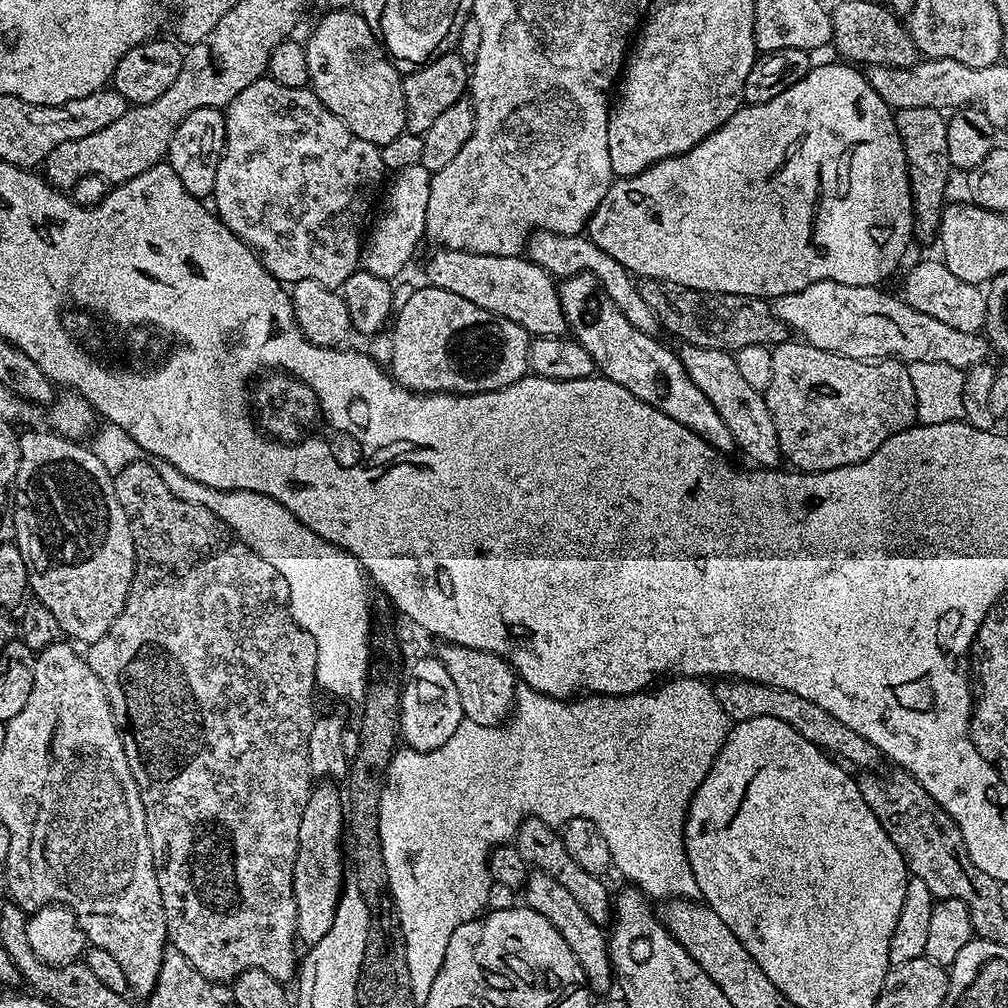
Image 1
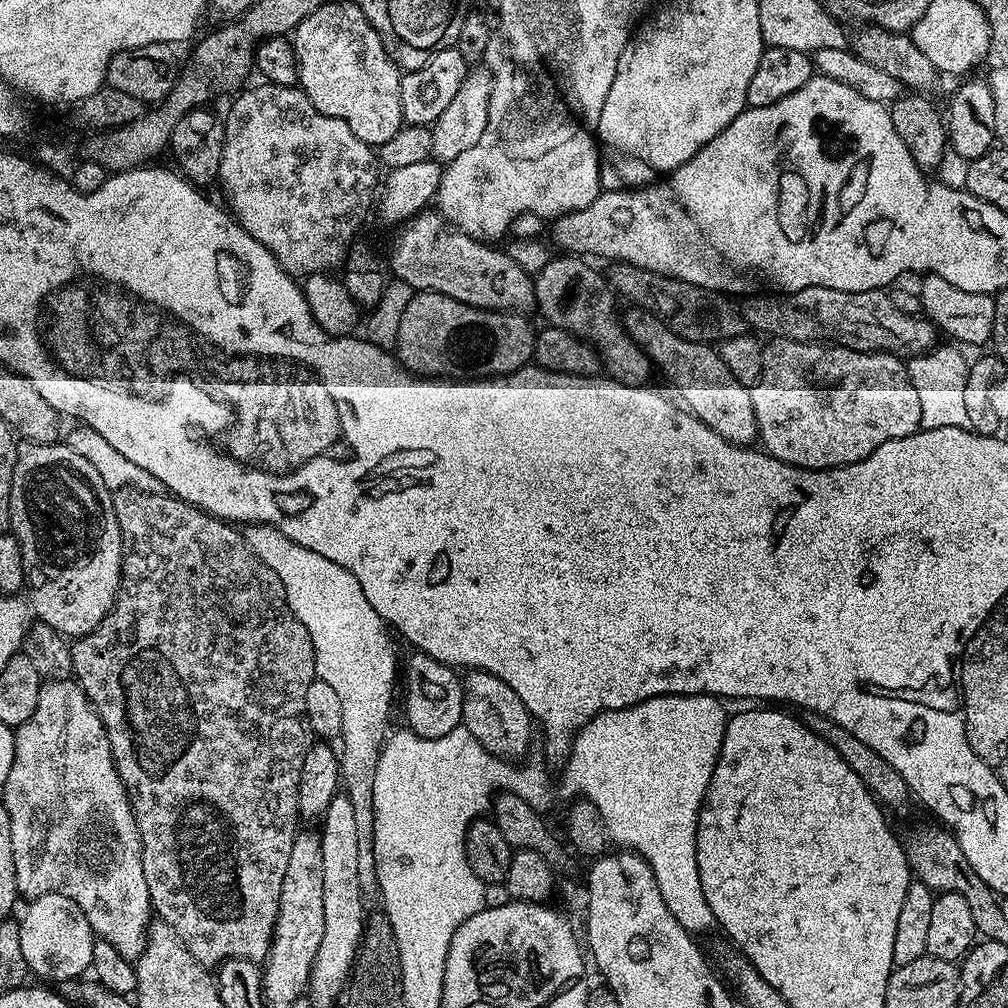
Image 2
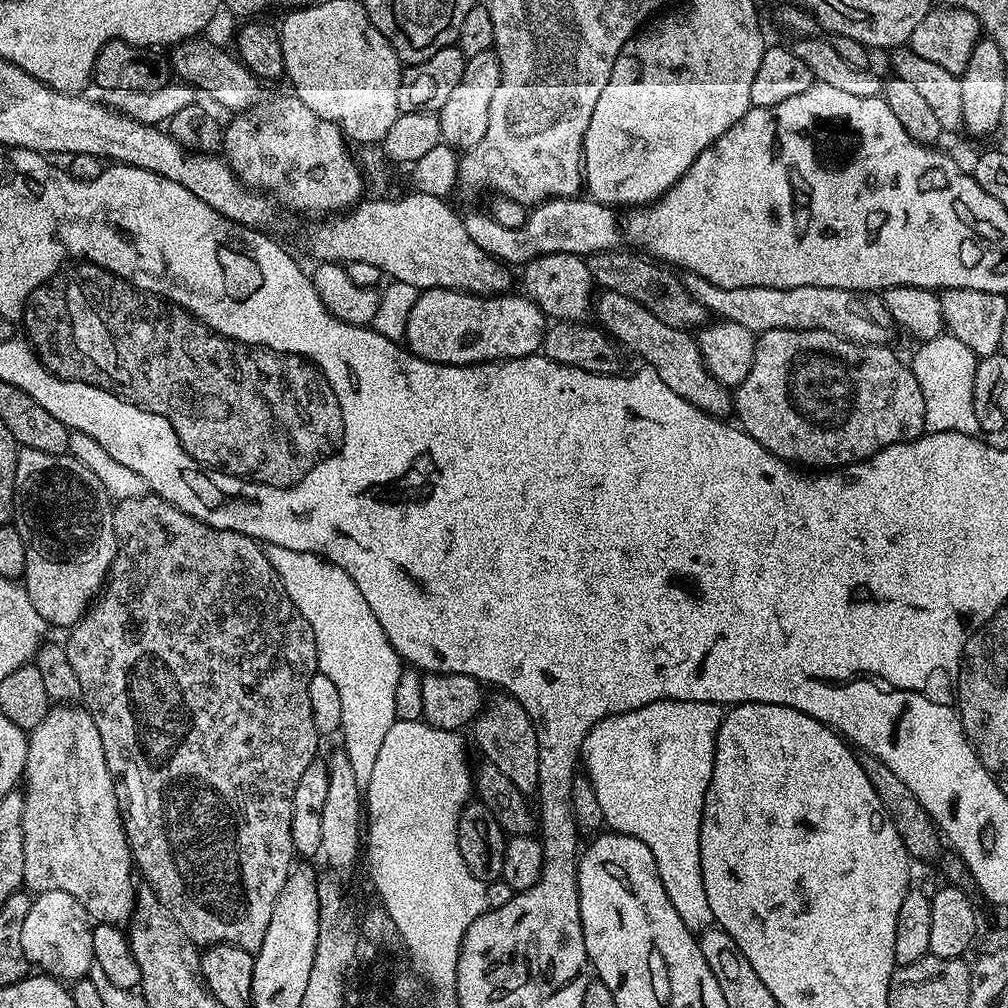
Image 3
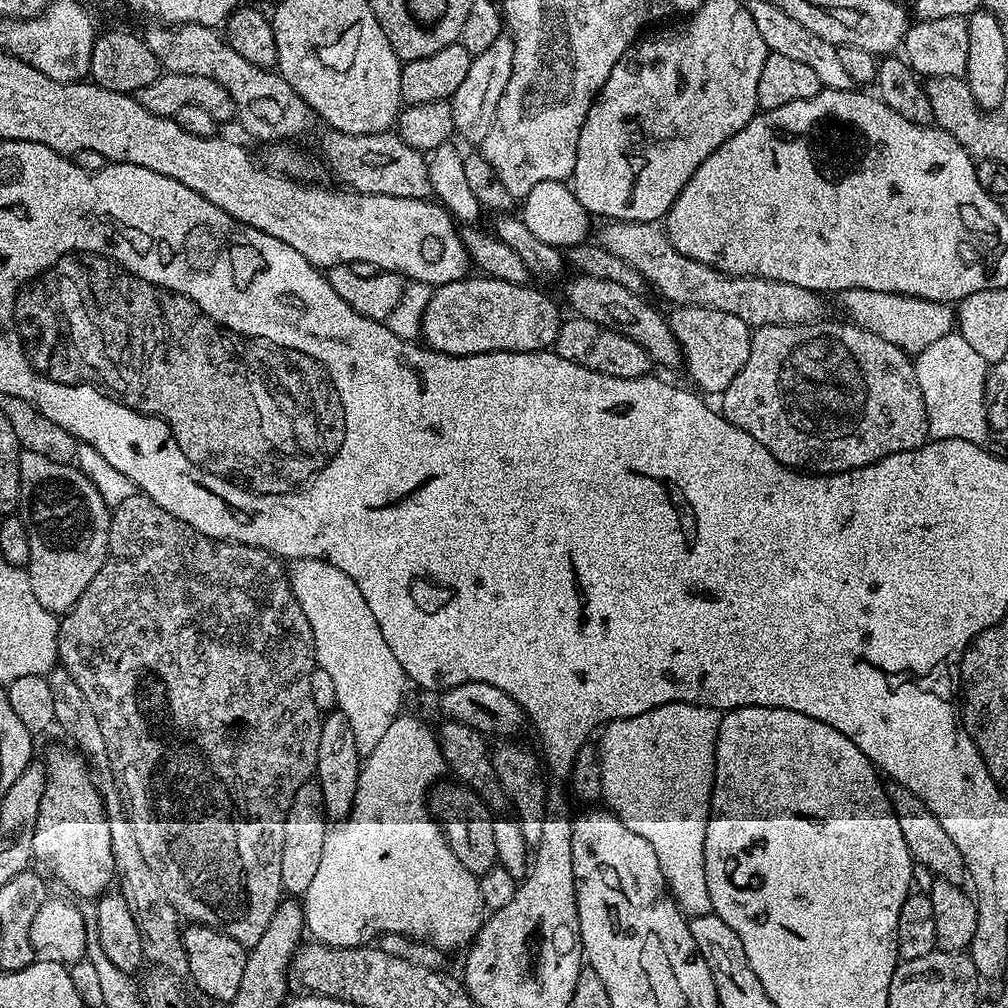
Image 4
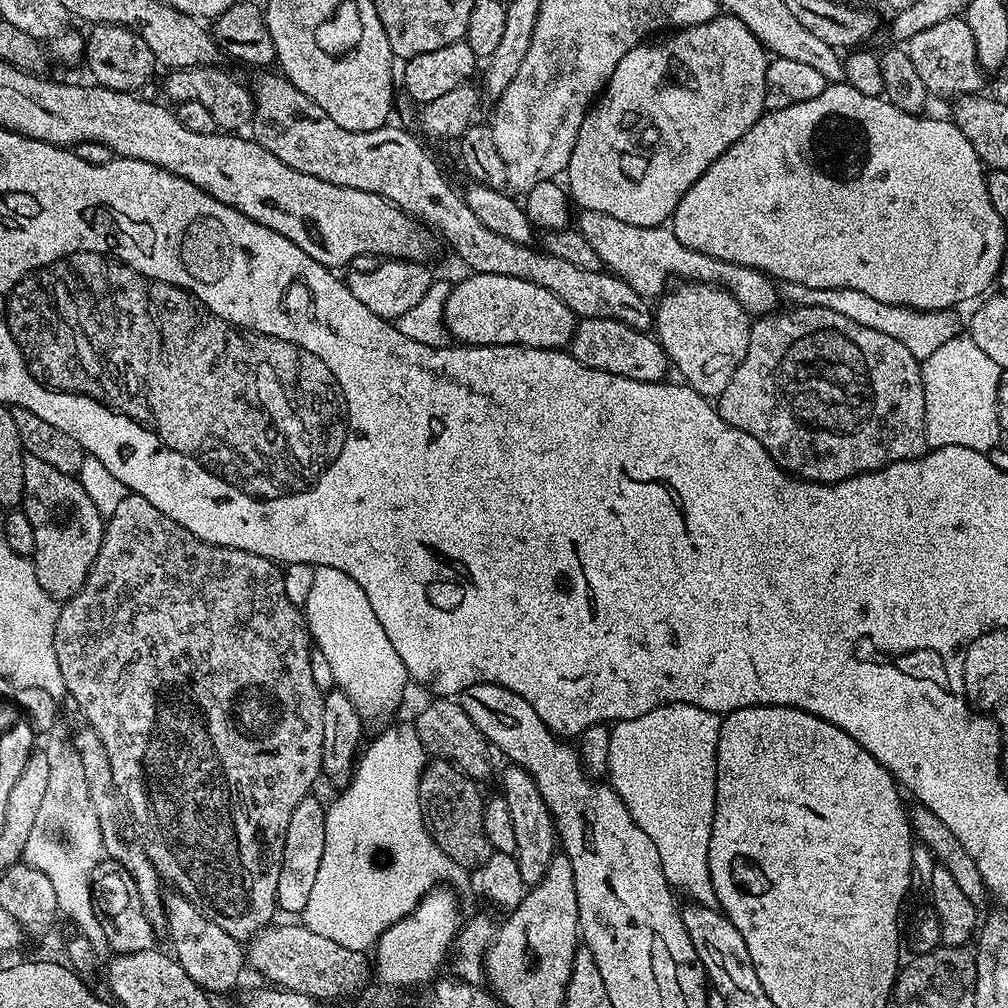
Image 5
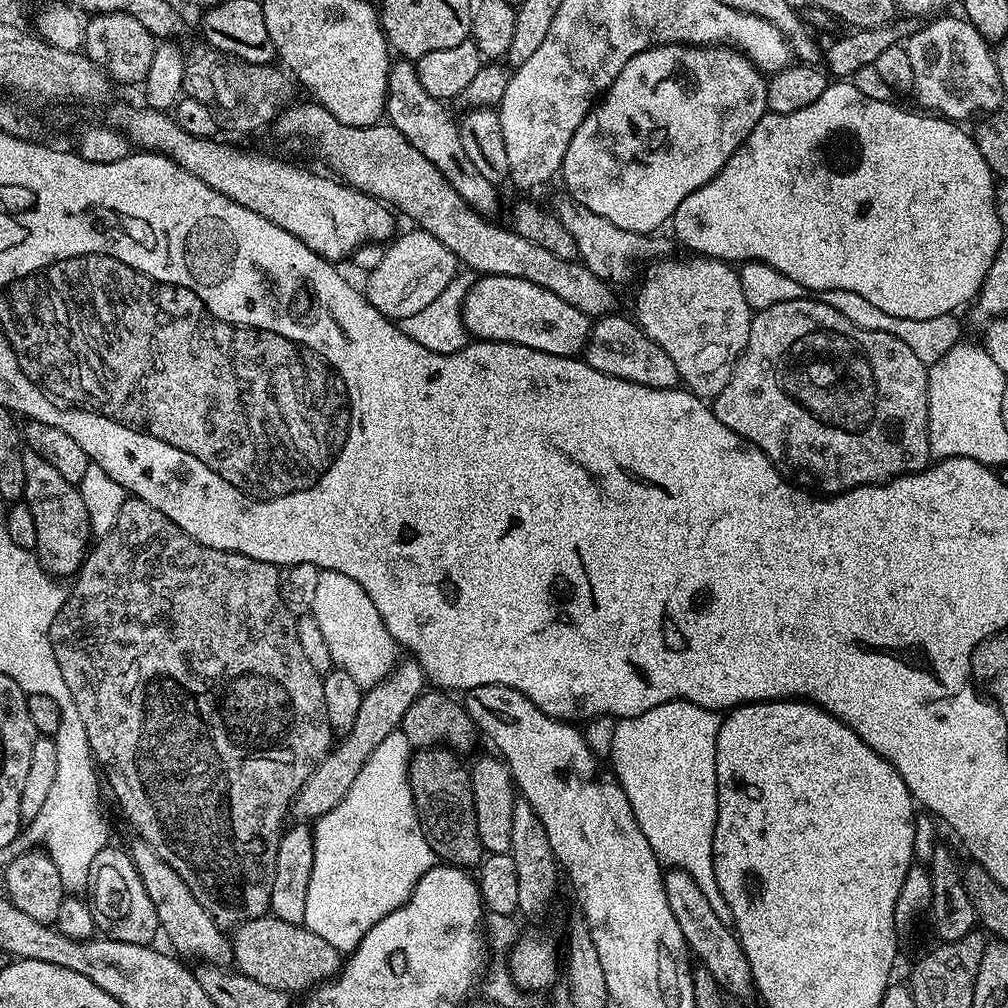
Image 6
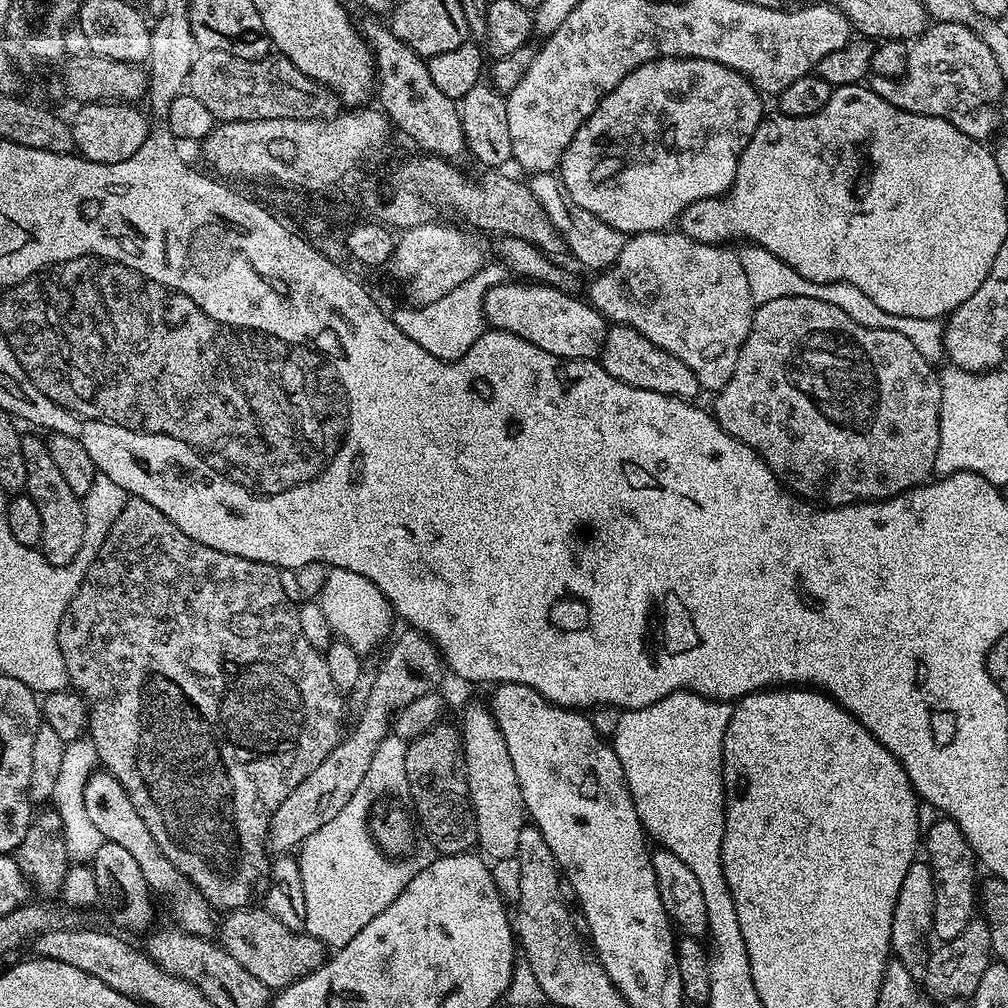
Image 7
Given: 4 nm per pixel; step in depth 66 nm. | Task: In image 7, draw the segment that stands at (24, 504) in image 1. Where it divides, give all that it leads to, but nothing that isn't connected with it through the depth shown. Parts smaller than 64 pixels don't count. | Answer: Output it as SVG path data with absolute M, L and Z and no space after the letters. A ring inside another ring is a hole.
M30 434L22 435L22 454L26 458L26 495L38 506L42 517L42 538L38 545L40 552L54 566L66 566L74 562L74 556L81 549L83 528L83 506L81 497L66 486L61 472L54 467L45 441Z

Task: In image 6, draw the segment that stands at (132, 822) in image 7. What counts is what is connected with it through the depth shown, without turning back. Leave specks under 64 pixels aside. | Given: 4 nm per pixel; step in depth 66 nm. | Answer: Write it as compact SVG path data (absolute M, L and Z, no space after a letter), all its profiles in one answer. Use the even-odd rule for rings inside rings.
M139 838L133 841L132 848L130 847L132 861L142 878L142 886L146 886L146 894L150 894L150 902L154 902L160 932L172 943L171 951L181 957L189 956L184 957L189 961L231 965L232 942L225 929L216 924L210 914L206 914L202 902L198 902L194 894L190 894L190 886L186 886L186 882L182 882L182 878L178 878L178 874L170 870L170 866L166 866L166 862L158 858L158 854L154 854L154 850L146 841Z

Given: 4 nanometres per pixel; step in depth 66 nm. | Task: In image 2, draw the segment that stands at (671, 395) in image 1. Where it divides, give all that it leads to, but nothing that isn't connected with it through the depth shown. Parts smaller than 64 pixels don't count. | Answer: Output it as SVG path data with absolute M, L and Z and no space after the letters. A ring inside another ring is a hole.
M560 254L560 257L557 260L552 260L552 258L545 259L544 265L542 266L542 270L540 272L535 273L534 276L534 287L536 290L536 302L535 307L538 309L540 308L540 312L542 315L545 316L547 323L551 325L553 328L561 328L562 330L566 330L570 334L574 334L580 340L585 340L587 344L592 345L595 348L596 352L599 354L601 361L602 361L602 368L605 373L611 379L614 380L621 380L624 384L644 384L647 381L647 376L654 372L654 365L651 360L648 359L647 354L644 352L642 348L639 348L637 344L632 341L632 335L629 334L628 331L624 328L623 323L618 319L618 312L616 316L616 303L618 303L617 297L614 295L611 288L608 287L608 281L606 279L605 273L595 272L594 269L591 268L588 264L589 261L587 259L581 258L579 255L576 254Z

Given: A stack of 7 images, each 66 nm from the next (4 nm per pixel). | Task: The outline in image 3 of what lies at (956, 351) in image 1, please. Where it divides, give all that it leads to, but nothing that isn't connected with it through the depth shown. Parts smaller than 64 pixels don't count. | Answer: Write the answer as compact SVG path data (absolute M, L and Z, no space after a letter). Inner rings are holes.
M691 274L683 277L684 288L694 302L708 308L713 317L738 322L753 334L766 330L826 330L838 334L841 340L855 344L891 345L892 335L898 332L890 318L883 299L876 294L847 292L844 288L826 286L794 286L793 288L767 288L742 286L723 288L714 286L706 278Z

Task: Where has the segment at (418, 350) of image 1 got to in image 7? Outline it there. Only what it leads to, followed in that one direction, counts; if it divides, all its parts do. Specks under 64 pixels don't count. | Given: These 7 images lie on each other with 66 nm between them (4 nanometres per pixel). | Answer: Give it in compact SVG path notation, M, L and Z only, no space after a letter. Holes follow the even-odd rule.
M505 282L495 284L484 296L484 319L497 332L518 334L518 338L526 338L526 342L534 342L538 350L546 350L546 354L554 354L567 360L596 360L602 346L606 342L610 324L587 299L576 297L572 292L563 292L561 288L549 288L546 284L535 282Z

